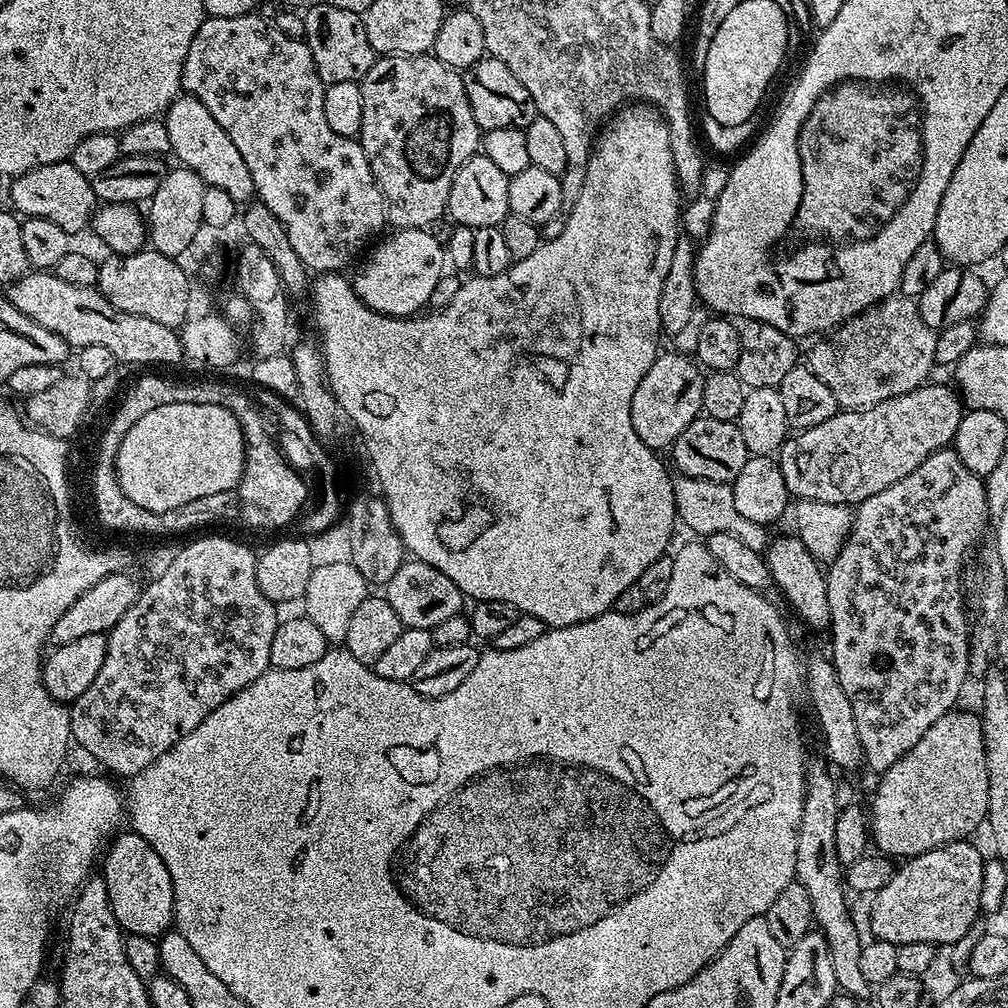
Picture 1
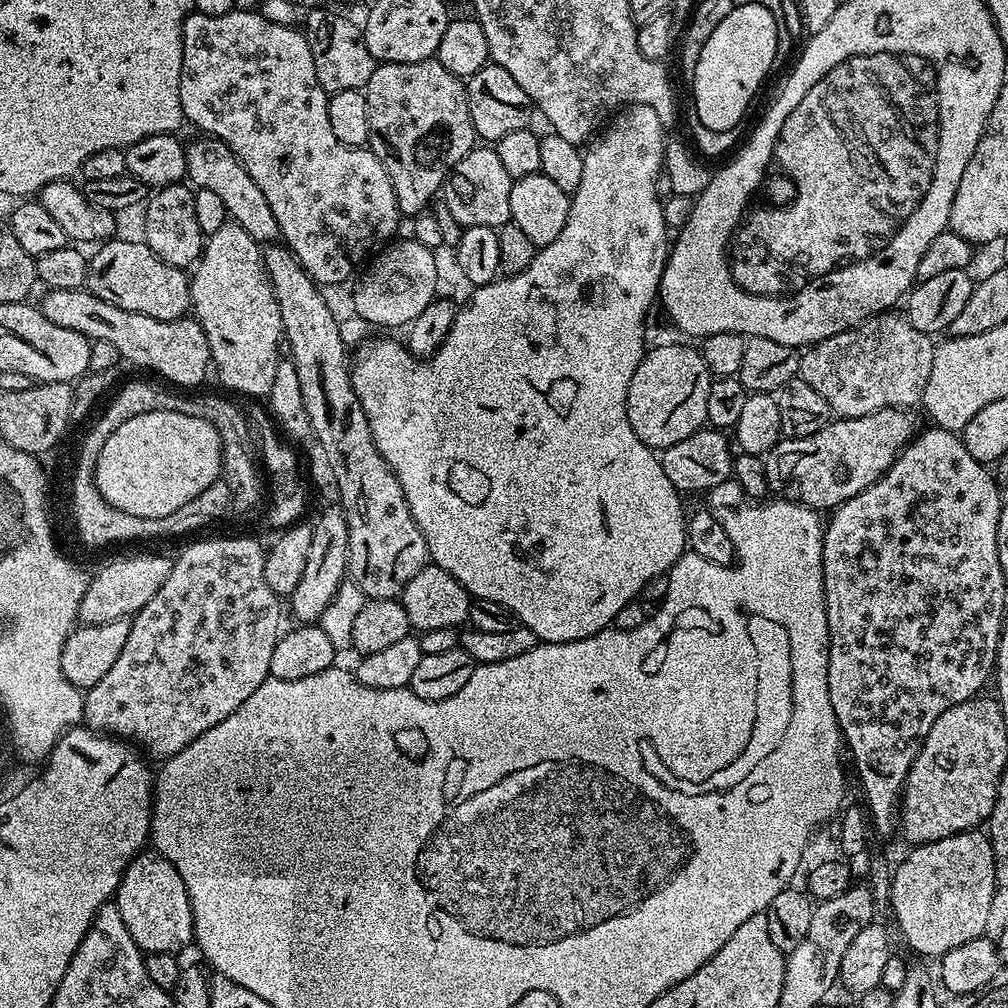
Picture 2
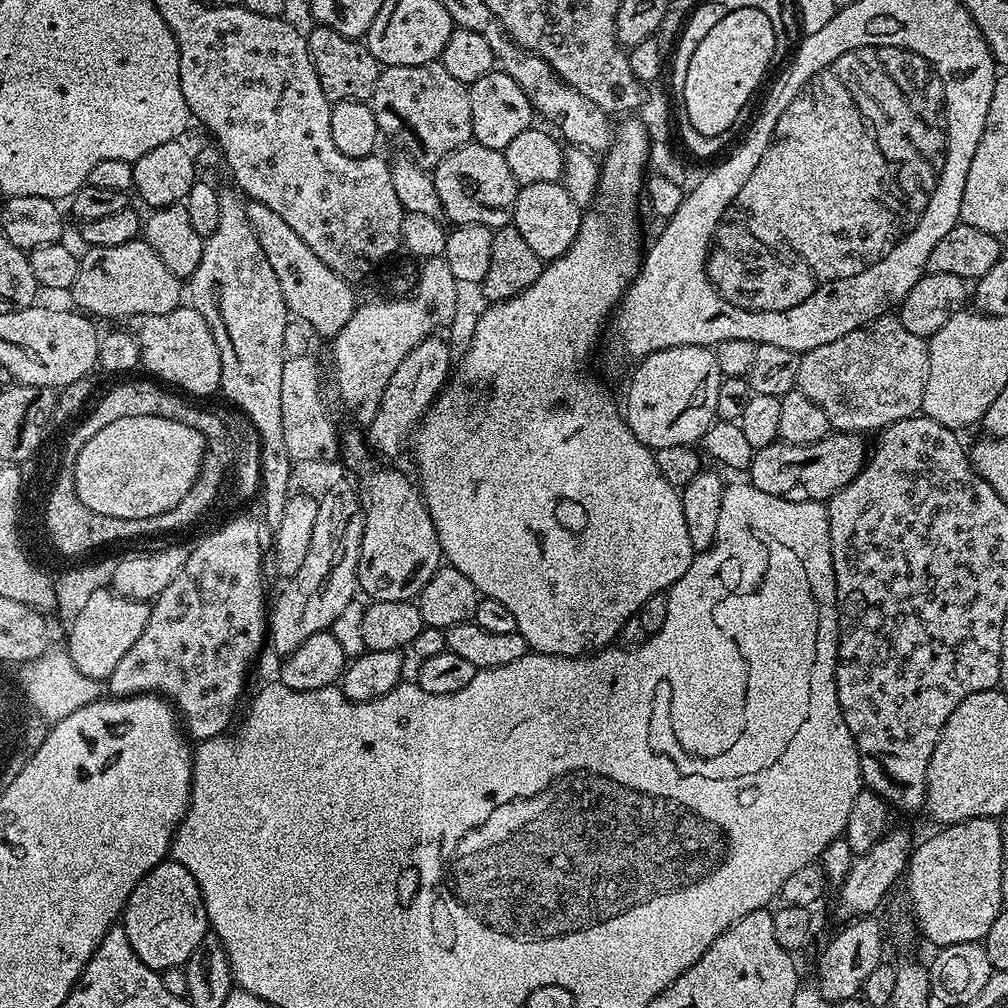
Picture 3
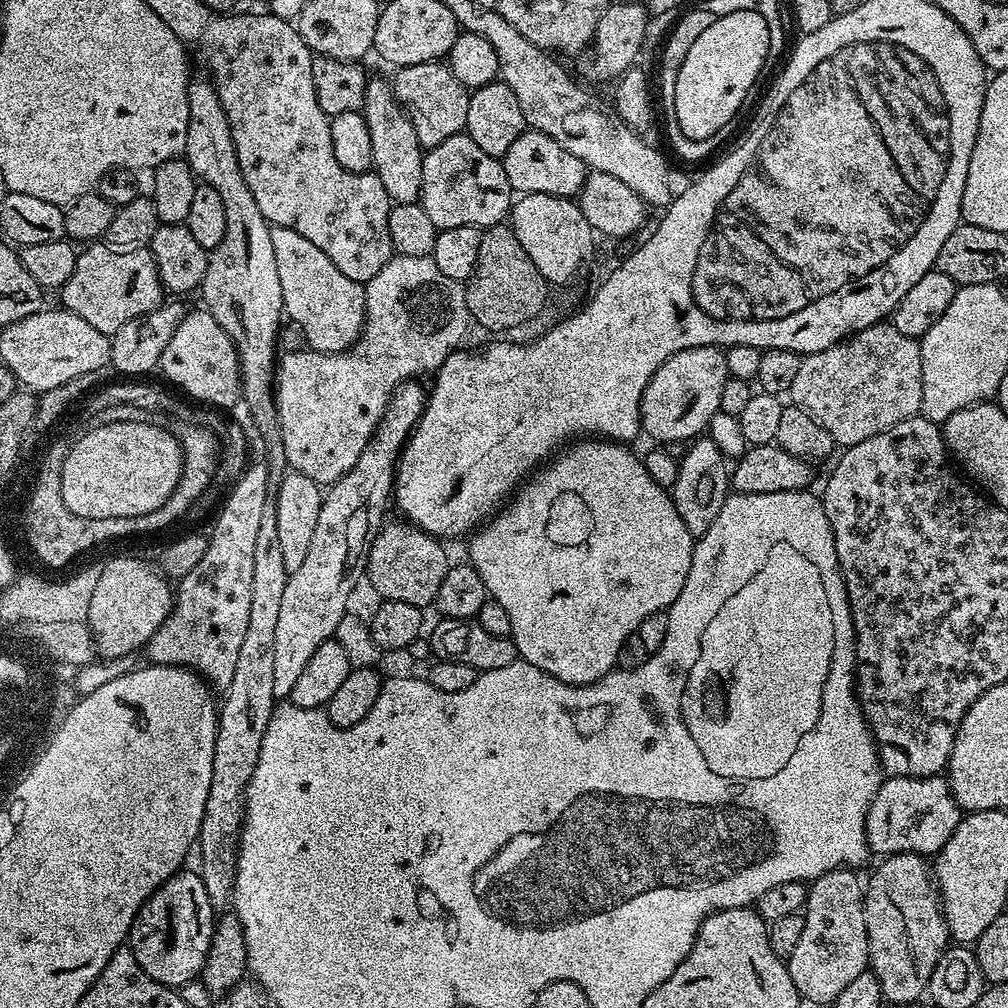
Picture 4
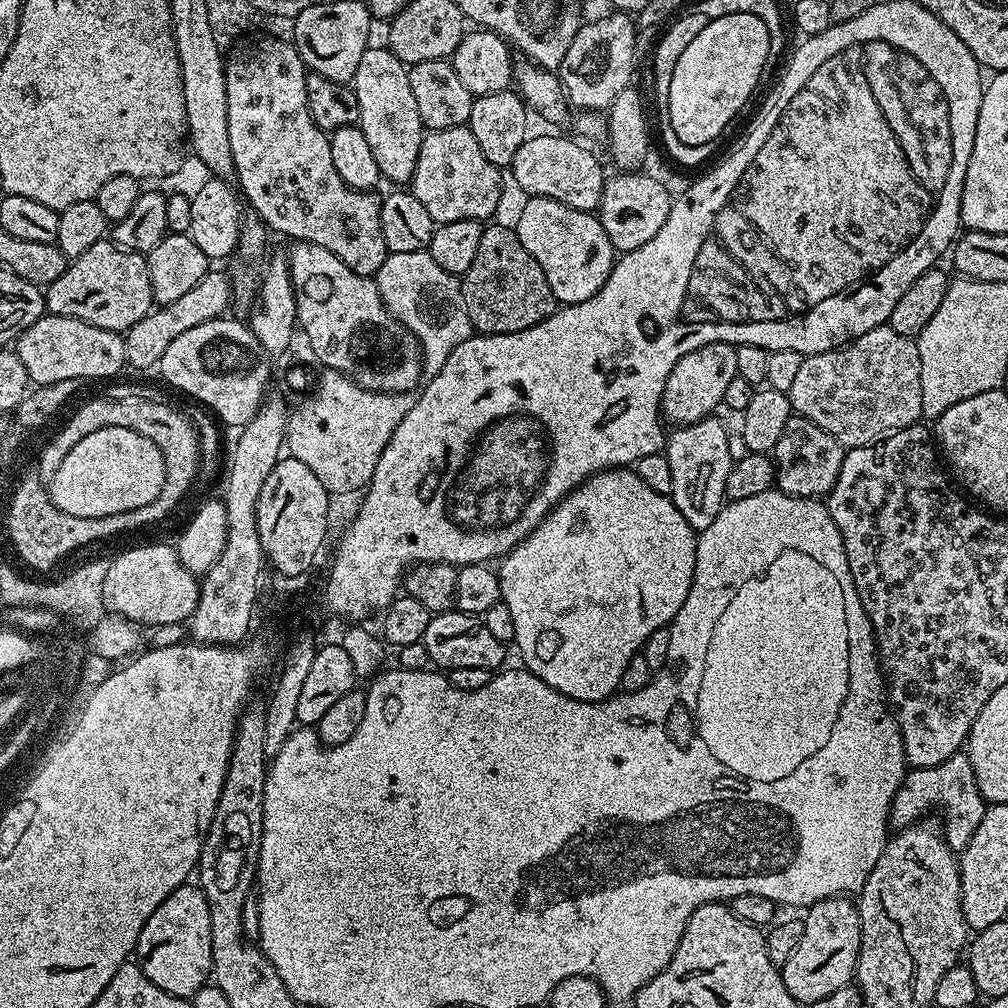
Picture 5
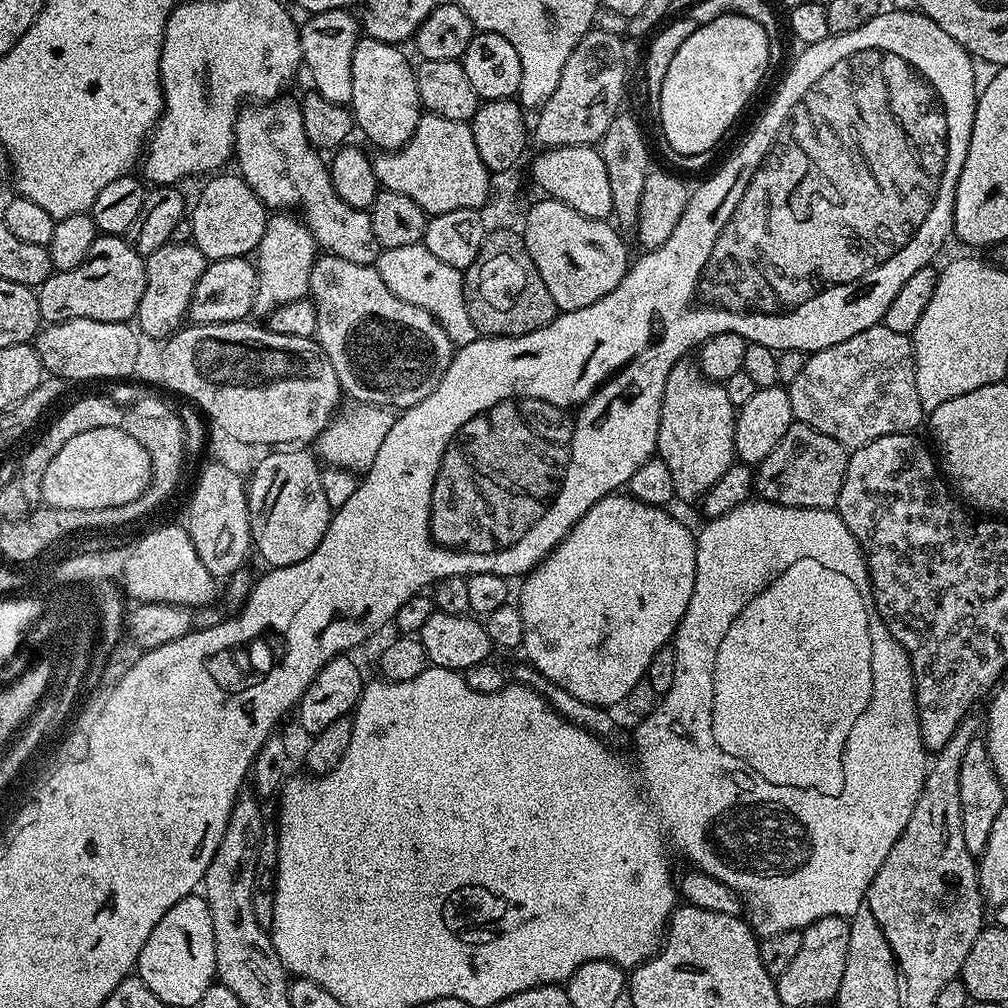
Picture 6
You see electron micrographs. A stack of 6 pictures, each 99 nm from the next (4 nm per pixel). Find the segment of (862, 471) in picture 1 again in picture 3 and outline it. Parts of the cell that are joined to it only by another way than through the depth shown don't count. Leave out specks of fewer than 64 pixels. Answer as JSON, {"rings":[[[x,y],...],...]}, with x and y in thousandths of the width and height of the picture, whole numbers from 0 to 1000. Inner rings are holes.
{"rings":[[[826,428],[807,440],[771,438],[759,444],[751,444],[747,447],[746,460],[740,467],[740,472],[747,482],[756,486],[756,490],[768,490],[781,496],[787,496],[787,498],[800,498],[801,496],[820,498],[831,486],[835,486],[840,480],[847,478],[847,474],[856,466],[859,455],[857,437],[858,434],[853,431]]]}

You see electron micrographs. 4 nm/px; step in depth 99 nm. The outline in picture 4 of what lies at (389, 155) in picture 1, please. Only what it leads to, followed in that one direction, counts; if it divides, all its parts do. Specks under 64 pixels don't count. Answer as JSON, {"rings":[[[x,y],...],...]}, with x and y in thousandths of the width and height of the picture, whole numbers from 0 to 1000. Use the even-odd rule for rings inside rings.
{"rings":[[[428,60],[419,62],[411,65],[403,65],[392,72],[393,76],[388,76],[389,91],[393,94],[393,100],[400,107],[401,112],[407,117],[411,125],[411,133],[415,133],[415,141],[418,148],[424,149],[442,141],[442,137],[455,135],[462,128],[462,109],[464,108],[465,88],[460,86],[454,77],[444,67],[443,63]]]}

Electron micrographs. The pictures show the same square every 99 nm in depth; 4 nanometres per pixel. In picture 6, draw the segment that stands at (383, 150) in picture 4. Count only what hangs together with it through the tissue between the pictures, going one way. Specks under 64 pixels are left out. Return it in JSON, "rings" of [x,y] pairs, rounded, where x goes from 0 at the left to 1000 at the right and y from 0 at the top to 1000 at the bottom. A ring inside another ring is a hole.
{"rings":[[[364,38],[354,39],[349,59],[349,101],[347,110],[352,126],[361,130],[365,139],[370,139],[377,149],[400,147],[401,142],[411,133],[419,114],[419,104],[415,93],[413,68],[410,61],[401,57],[400,47]]]}

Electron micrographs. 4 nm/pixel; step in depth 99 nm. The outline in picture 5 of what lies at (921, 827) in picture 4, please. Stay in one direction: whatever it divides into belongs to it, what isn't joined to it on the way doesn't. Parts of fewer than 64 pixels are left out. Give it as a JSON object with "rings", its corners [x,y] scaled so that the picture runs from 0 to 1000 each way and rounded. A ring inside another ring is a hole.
{"rings":[[[955,745],[944,749],[944,753],[931,760],[922,762],[905,762],[898,765],[893,783],[887,788],[881,816],[886,822],[901,821],[903,818],[916,814],[924,802],[937,802],[937,817],[935,828],[945,845],[951,847],[962,835],[970,815],[974,815],[978,795],[970,784],[970,776],[966,772],[966,762],[962,760],[962,752]]]}

